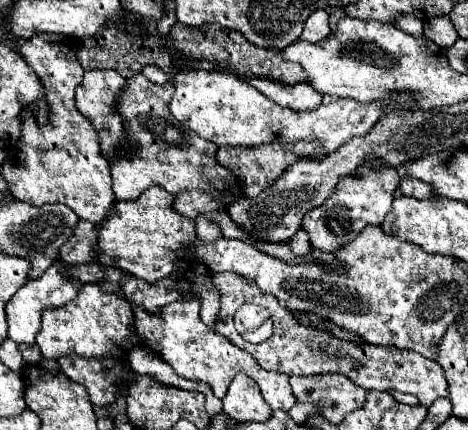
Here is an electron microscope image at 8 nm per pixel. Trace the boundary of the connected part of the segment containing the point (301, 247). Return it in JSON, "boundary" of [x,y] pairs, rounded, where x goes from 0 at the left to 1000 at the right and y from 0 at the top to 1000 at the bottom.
{"boundary":[[[639,533],[630,542],[630,551],[618,560],[618,570],[622,570],[622,579],[630,579],[635,598],[647,598],[647,588],[665,584],[665,565],[660,565],[660,551],[656,551],[652,533]]]}

